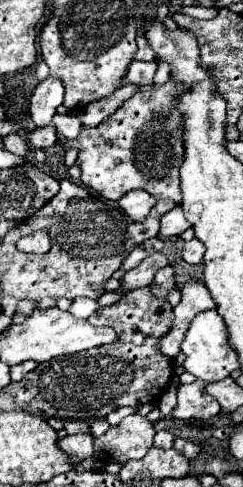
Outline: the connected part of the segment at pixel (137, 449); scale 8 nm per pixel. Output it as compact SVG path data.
M128 415L120 425L110 427L102 437L94 439L96 459L126 463L130 459L142 459L152 447L154 427L146 417Z

